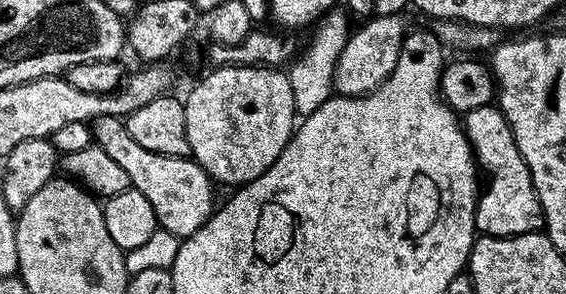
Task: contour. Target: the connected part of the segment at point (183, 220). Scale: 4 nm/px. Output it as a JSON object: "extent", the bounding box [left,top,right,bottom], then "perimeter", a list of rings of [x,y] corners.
{"extent":[91,116,218,238],"perimeter":[[[99,116],[91,125],[91,130],[95,143],[100,144],[102,150],[106,150],[106,154],[110,154],[110,158],[114,158],[114,162],[118,162],[118,166],[122,166],[122,170],[126,170],[126,174],[130,174],[131,187],[137,188],[150,202],[150,206],[154,206],[156,223],[159,227],[166,229],[170,234],[183,238],[194,234],[212,217],[218,204],[218,199],[216,200],[215,194],[212,193],[214,181],[208,175],[207,170],[197,164],[194,159],[188,156],[154,154],[150,150],[138,146],[138,142],[134,142],[134,138],[130,138],[130,130],[126,130],[123,119],[119,116]]]}

